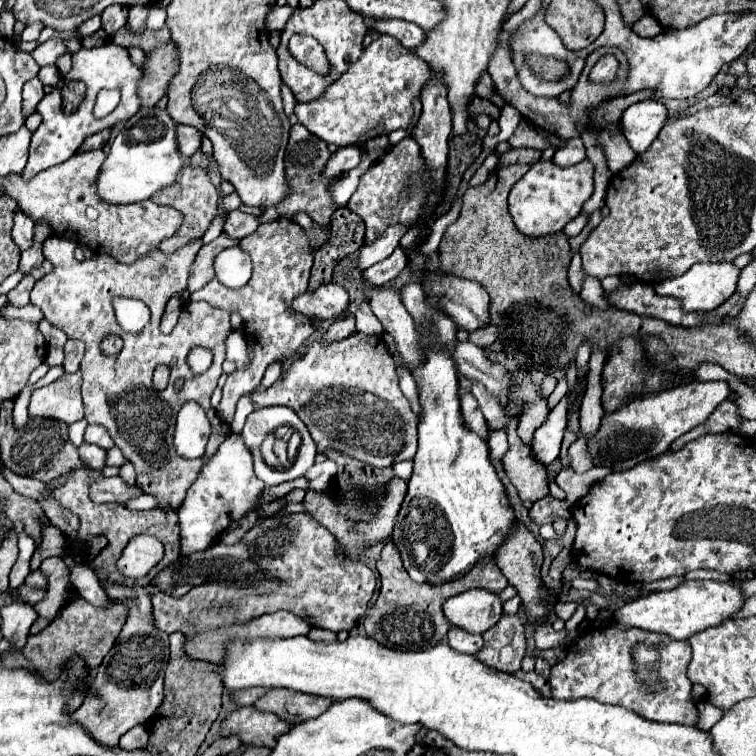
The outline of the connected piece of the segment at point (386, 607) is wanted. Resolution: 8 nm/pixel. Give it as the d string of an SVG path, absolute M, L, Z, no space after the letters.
M388 542L384 546L376 566L378 566L378 572L382 578L382 588L380 588L378 600L364 616L364 630L370 638L374 638L380 644L394 648L394 650L426 650L426 648L436 646L448 634L448 628L450 628L442 614L442 604L450 596L456 596L470 588L486 588L490 592L502 592L508 586L508 580L502 576L502 572L496 568L494 562L478 564L464 578L446 582L438 588L420 586L404 572L400 554L392 542Z

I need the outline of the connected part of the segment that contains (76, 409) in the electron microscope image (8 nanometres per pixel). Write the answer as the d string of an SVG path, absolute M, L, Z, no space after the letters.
M82 372L62 374L52 384L34 390L28 406L30 418L50 418L64 424L72 424L84 418L82 396L80 396Z

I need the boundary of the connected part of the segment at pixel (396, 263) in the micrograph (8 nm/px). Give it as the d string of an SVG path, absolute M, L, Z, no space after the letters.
M396 248L386 260L382 260L382 262L366 268L362 272L362 276L366 276L366 280L370 280L370 284L374 284L376 288L380 288L380 286L388 284L390 280L394 280L400 274L400 270L406 266L406 262L408 262L406 254L400 248Z

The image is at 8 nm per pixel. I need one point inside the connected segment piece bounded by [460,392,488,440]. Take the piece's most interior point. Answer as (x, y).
(473, 418)

